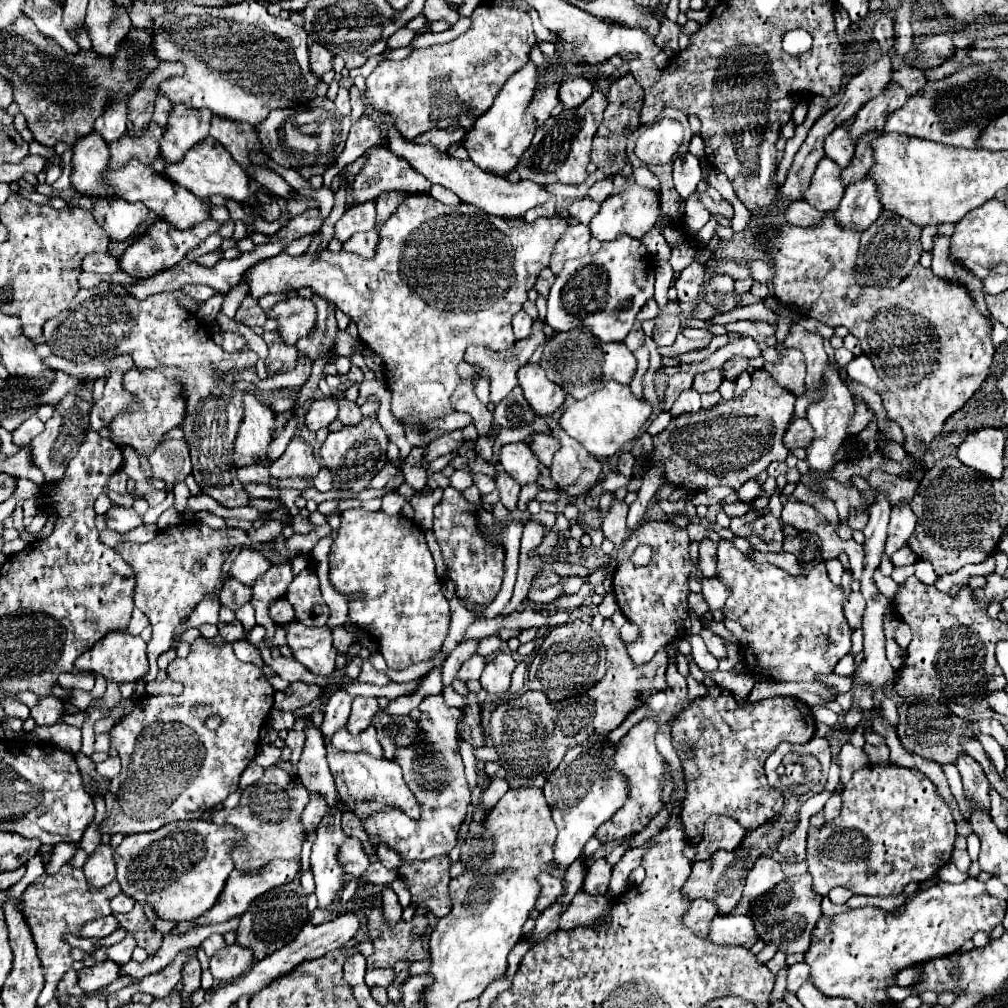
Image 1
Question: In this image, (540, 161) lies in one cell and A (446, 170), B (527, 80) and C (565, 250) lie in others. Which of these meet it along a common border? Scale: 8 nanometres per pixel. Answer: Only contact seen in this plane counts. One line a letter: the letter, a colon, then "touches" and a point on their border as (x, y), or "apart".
A: touches (533, 181)
B: touches (525, 148)
C: apart

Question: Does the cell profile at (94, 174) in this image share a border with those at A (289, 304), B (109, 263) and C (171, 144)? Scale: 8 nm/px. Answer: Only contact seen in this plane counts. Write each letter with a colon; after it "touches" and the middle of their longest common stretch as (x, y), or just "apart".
A: apart
B: apart
C: apart

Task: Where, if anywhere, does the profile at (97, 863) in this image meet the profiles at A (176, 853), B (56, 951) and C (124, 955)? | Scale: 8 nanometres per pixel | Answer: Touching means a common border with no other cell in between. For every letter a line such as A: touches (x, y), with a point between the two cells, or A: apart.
A: touches (115, 863)
B: touches (91, 884)
C: apart

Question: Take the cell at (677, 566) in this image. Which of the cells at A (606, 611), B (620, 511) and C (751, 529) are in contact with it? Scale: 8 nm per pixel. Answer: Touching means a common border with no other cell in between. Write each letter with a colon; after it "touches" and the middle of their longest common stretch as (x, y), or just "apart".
A: touches (616, 600)
B: touches (624, 541)
C: apart

